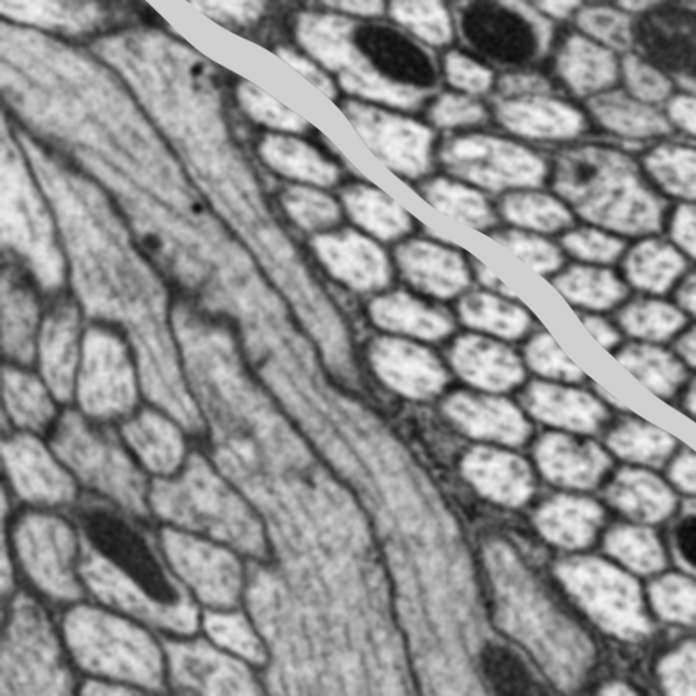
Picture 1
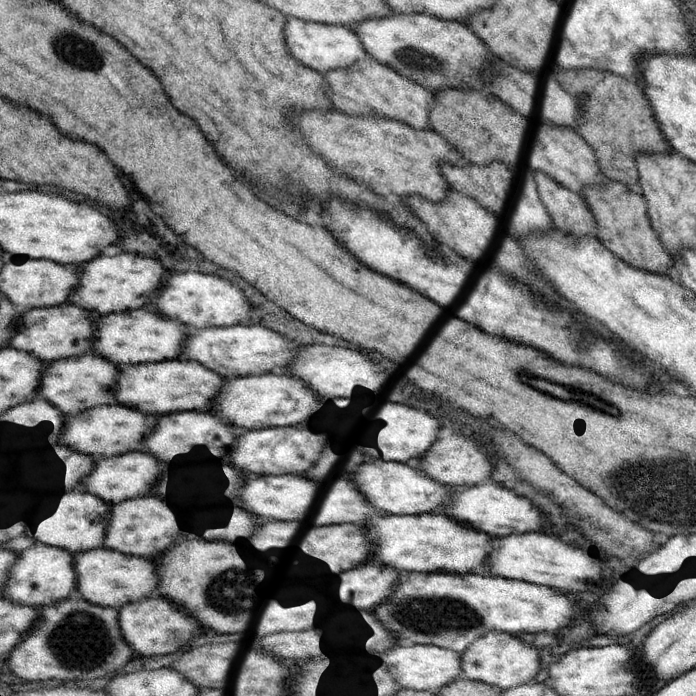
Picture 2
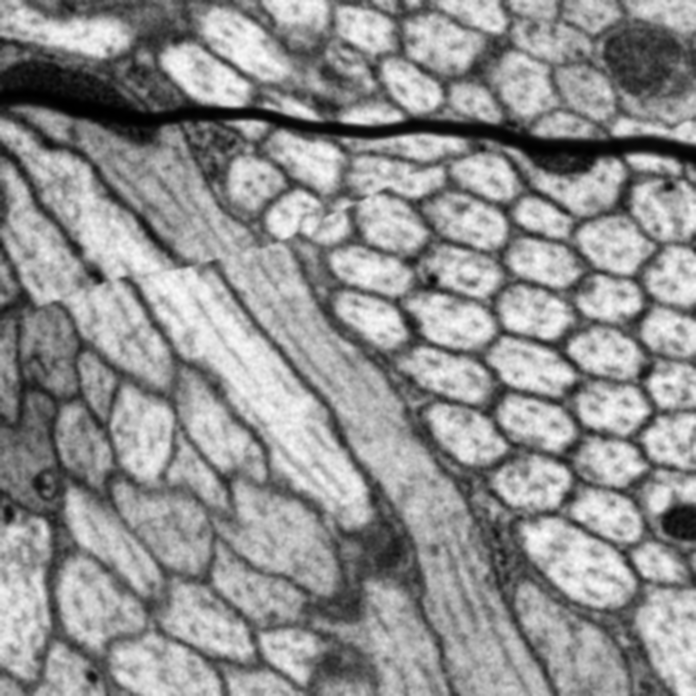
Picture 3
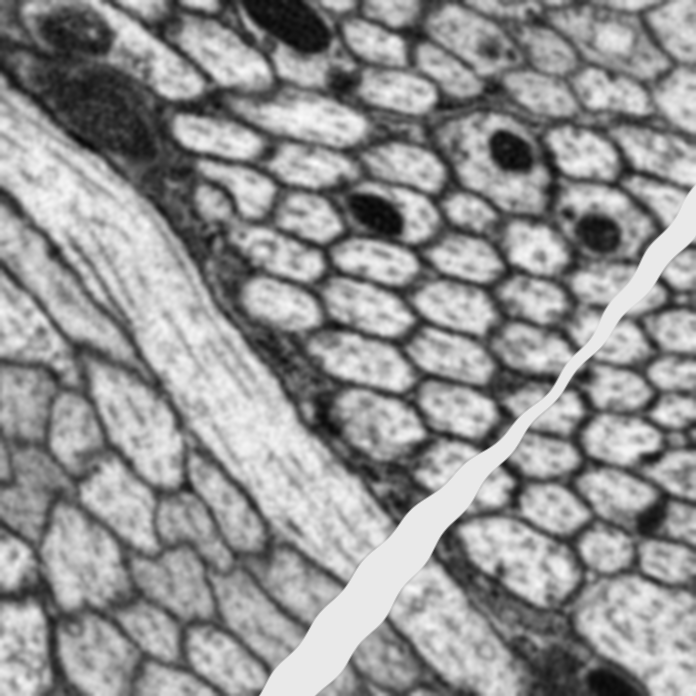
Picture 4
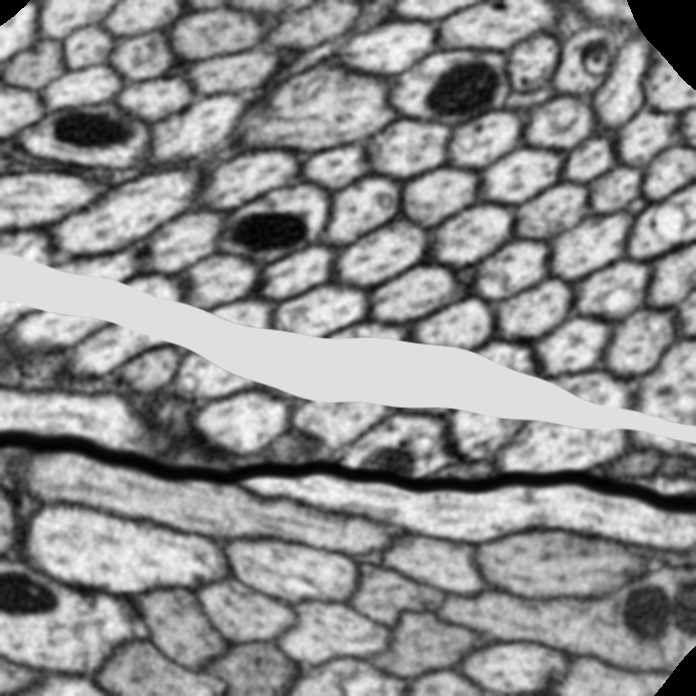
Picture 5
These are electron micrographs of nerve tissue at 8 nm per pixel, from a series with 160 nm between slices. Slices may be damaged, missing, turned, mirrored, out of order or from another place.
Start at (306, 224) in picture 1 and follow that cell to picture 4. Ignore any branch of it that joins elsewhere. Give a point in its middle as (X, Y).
(209, 202)

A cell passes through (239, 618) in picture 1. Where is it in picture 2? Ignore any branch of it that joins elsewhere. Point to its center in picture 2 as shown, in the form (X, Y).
(324, 48)

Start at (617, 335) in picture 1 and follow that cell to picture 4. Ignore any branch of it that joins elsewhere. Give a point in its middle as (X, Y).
(461, 308)

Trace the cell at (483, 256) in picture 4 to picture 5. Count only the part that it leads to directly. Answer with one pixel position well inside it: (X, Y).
(358, 210)

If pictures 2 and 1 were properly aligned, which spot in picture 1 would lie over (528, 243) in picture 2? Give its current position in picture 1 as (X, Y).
(112, 375)

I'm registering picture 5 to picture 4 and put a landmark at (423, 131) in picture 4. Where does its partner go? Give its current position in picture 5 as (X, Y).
(275, 124)

